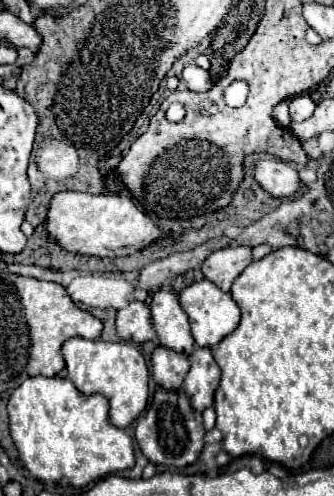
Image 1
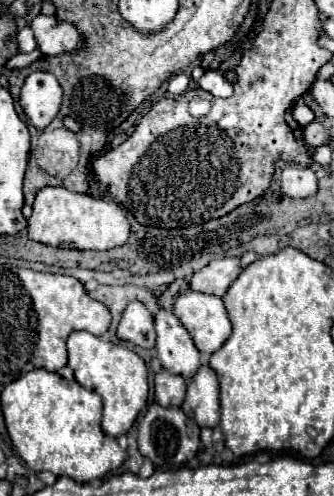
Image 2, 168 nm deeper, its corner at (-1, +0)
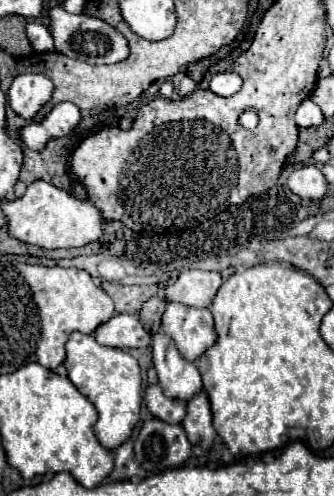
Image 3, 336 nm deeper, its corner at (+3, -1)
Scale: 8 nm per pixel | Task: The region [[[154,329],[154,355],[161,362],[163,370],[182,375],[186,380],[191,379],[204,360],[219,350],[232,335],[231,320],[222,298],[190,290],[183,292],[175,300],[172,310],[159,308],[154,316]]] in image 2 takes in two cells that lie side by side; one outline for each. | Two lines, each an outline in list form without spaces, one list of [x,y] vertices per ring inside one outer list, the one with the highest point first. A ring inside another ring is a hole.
[[[188,290],[175,300],[172,311],[189,332],[203,360],[232,335],[231,320],[222,298]]]
[[[159,308],[154,316],[154,329],[156,334],[154,355],[161,362],[163,370],[172,372],[174,375],[182,375],[186,380],[191,379],[204,360],[189,336],[189,332],[181,325],[181,320],[177,319],[172,310],[166,311]]]

